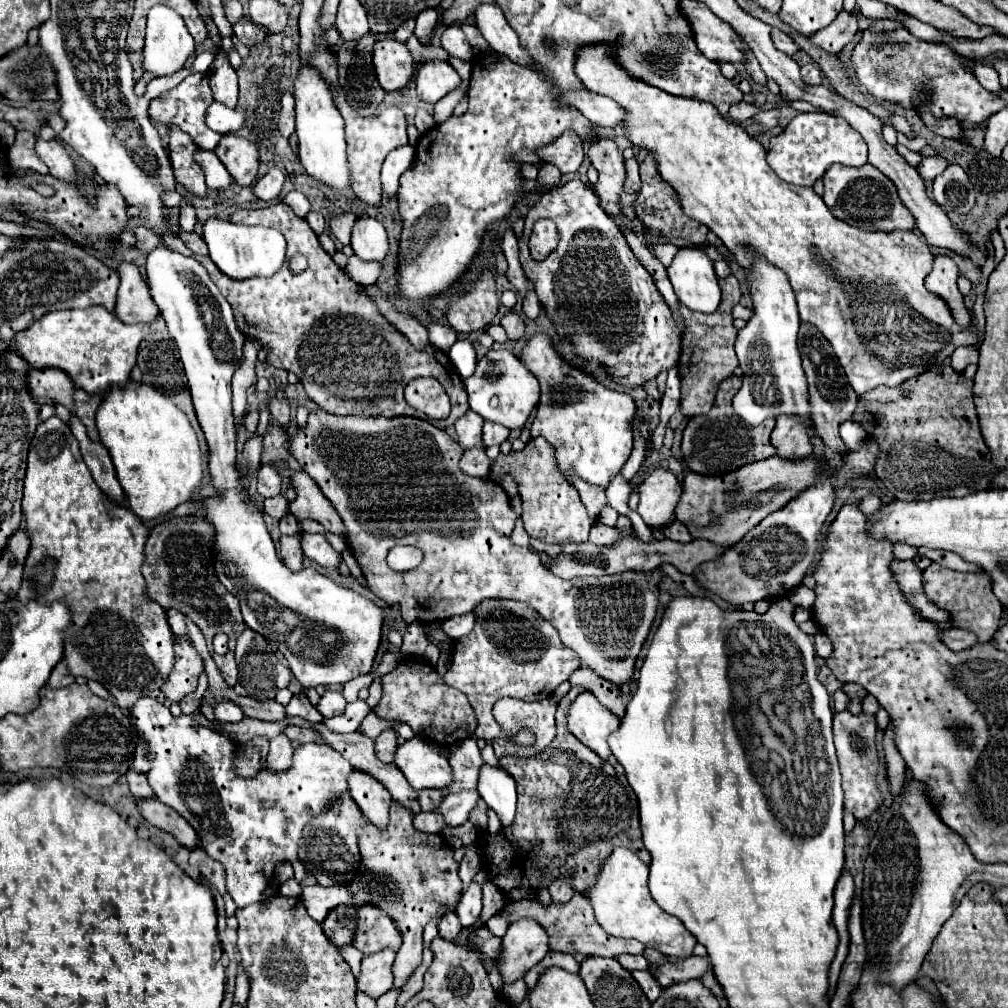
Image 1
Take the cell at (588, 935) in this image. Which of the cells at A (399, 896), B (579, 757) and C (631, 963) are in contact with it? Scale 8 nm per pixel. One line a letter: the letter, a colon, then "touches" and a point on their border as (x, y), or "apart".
A: apart
B: touches (521, 899)
C: touches (629, 953)

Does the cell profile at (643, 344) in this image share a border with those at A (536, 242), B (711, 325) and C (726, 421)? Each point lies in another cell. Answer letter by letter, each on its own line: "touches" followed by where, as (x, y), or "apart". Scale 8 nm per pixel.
A: touches (530, 236)
B: touches (679, 348)
C: apart

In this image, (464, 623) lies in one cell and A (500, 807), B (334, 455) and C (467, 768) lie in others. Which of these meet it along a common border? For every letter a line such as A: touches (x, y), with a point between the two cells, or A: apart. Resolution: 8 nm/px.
A: apart
B: touches (457, 615)
C: apart

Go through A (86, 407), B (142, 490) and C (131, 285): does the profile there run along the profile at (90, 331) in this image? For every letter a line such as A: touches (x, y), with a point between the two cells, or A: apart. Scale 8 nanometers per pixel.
A: touches (88, 392)
B: touches (117, 386)
C: touches (128, 324)

